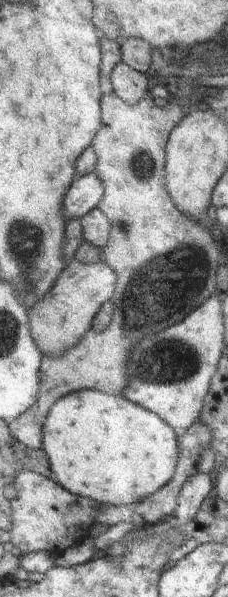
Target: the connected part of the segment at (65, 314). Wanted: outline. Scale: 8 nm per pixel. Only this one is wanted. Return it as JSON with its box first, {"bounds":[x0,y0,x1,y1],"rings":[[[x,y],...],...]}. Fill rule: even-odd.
{"bounds":[31,260,115,357],"rings":[[[72,260],[57,276],[50,294],[32,307],[31,335],[43,355],[61,357],[68,349],[74,348],[77,342],[90,330],[94,316],[104,302],[115,294],[115,272],[108,263],[81,263]]]}

